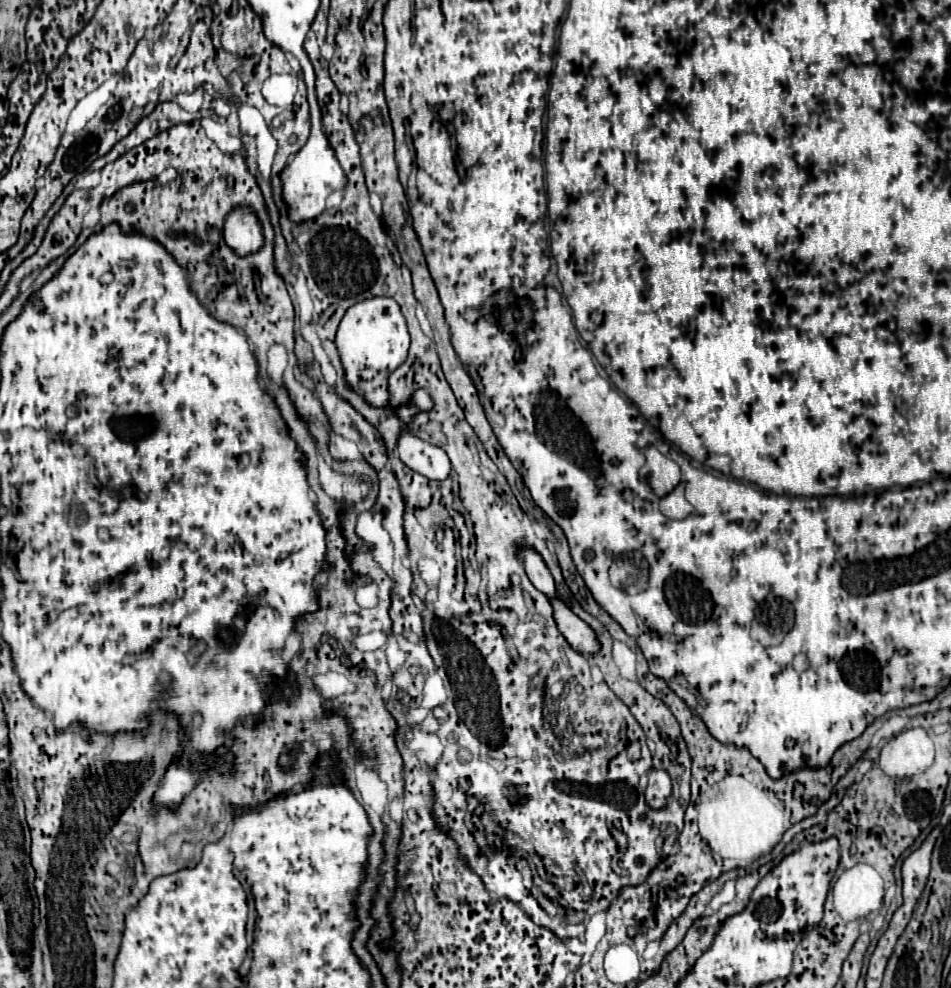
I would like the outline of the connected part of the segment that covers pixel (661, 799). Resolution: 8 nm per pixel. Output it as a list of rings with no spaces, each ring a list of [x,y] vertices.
[[[653,768],[649,772],[649,782],[645,790],[645,800],[651,808],[663,808],[671,796],[671,778],[665,770]]]

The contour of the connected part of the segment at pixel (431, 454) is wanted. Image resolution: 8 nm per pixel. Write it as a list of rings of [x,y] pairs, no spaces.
[[[401,434],[397,454],[411,470],[423,474],[429,480],[445,480],[451,472],[451,462],[445,450],[425,440],[419,440],[413,434]]]

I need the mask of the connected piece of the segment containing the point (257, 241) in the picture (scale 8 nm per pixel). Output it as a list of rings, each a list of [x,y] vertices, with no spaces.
[[[233,206],[223,226],[223,238],[239,256],[255,254],[263,246],[263,226],[257,212],[249,206]]]

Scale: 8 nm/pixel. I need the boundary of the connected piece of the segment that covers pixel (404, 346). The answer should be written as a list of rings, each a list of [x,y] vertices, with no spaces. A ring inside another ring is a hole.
[[[379,296],[351,306],[339,324],[335,344],[345,366],[345,378],[351,388],[359,392],[369,404],[385,406],[389,400],[387,376],[407,360],[409,350],[409,332],[399,304],[391,298]],[[369,388],[371,392],[375,392],[375,396],[369,392]]]

